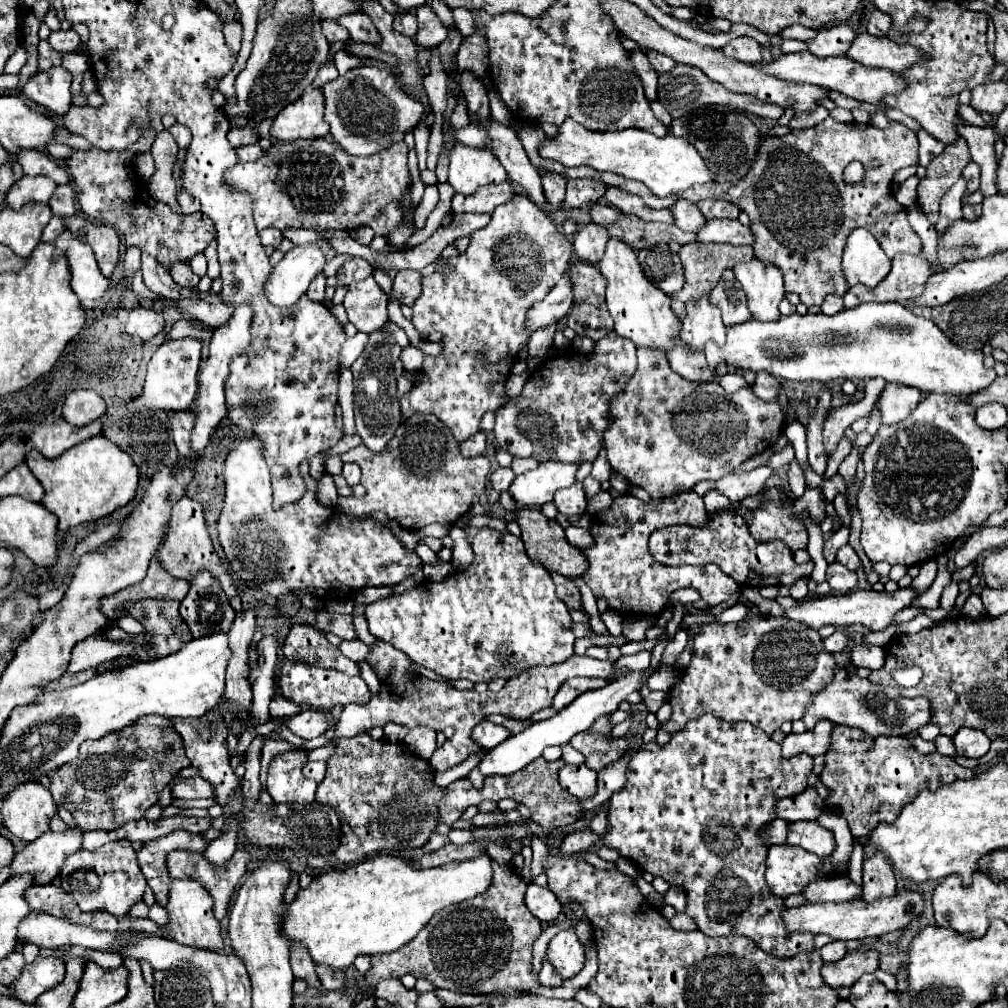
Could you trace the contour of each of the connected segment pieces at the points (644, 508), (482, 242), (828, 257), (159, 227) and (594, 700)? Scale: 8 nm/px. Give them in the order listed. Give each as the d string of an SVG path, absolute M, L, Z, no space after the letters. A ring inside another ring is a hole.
M688 491L678 497L658 499L650 503L642 503L634 495L620 495L614 499L612 507L606 509L608 515L598 515L592 525L590 533L594 543L582 549L588 571L584 571L582 579L592 589L594 597L604 597L608 607L619 609L621 616L662 615L662 611L670 605L670 595L682 587L692 587L700 593L700 597L710 605L720 605L728 597L740 591L738 583L724 575L714 565L698 565L698 567L666 567L660 565L648 553L648 537L654 529L668 527L668 525L690 525L690 527L704 527L708 523L708 513L704 509L702 497Z
M514 193L508 203L498 205L490 223L470 235L468 251L448 259L450 269L446 269L446 275L432 273L422 279L422 293L412 305L412 325L426 335L440 331L444 335L444 353L438 357L426 357L422 367L426 379L414 385L414 389L400 399L402 415L410 417L412 413L434 413L450 427L452 435L460 443L480 431L482 415L486 411L496 411L508 401L504 395L504 383L518 359L518 347L528 341L528 331L524 329L526 311L536 301L544 299L562 279L570 253L572 245L568 237L562 235L548 215L544 215L544 211L540 211L528 197Z
M824 119L822 123L810 127L810 129L794 129L788 135L776 137L776 135L760 135L760 143L758 143L758 151L756 151L756 159L750 167L750 171L746 173L746 177L742 177L736 183L726 183L726 185L718 185L718 183L710 183L708 189L706 185L695 185L694 187L684 191L682 195L672 195L672 197L656 197L650 189L646 189L642 183L638 181L628 181L622 179L622 175L614 175L614 173L602 173L602 171L594 171L592 167L565 167L558 161L552 159L542 159L542 155L538 153L538 145L542 141L546 141L546 133L542 131L540 125L528 125L518 133L528 157L532 159L534 167L544 167L546 171L554 171L566 178L586 178L586 179L602 179L606 185L616 185L632 195L640 195L644 199L644 203L652 209L664 209L674 205L674 201L678 199L686 199L697 203L704 199L724 199L730 201L734 205L738 205L738 209L746 211L750 217L750 229L754 231L754 255L762 261L774 263L776 267L782 269L784 273L784 287L786 293L796 293L800 297L800 301L808 307L812 305L822 305L824 297L828 293L836 293L836 295L844 295L848 289L848 283L842 275L842 251L846 245L848 235L856 229L856 227L864 227L868 229L878 243L882 245L882 249L886 251L886 255L902 255L902 253L910 253L910 255L918 255L922 249L922 243L918 239L918 235L914 233L914 229L908 223L908 213L902 205L898 205L898 201L892 195L890 183L892 177L898 169L908 167L908 165L918 165L918 139L916 133L910 131L906 125L892 121L888 129L878 129L872 123L838 123L836 119ZM850 161L860 161L866 169L866 175L860 183L846 183L842 173L846 169L846 165ZM872 161L878 161L878 165L874 167Z
M146 125L138 143L130 145L126 151L74 151L66 165L74 177L72 181L82 211L88 217L104 221L106 225L114 225L118 233L124 233L127 248L140 245L142 253L152 255L158 263L170 269L176 261L188 261L194 253L204 251L214 239L214 225L202 213L176 215L168 205L152 201L146 189L138 189L138 181L134 181L134 169L130 165L138 153L150 151L154 139L154 129Z
M650 669L644 671L630 671L624 677L612 679L606 687L598 689L598 691L586 691L582 693L578 699L574 699L568 707L564 707L562 711L558 711L554 717L546 719L546 721L538 721L534 725L530 725L528 729L524 729L518 735L510 735L506 741L502 741L498 747L486 751L486 755L482 757L482 761L476 765L476 769L484 775L484 777L492 777L492 775L512 775L516 771L520 771L522 767L526 767L532 759L538 759L542 755L542 751L546 747L552 745L564 745L570 743L570 739L580 733L580 731L588 731L592 727L592 723L602 717L602 715L610 715L614 711L618 711L620 703L626 701L626 697L634 691L640 689L642 681L648 679L648 673L652 673Z

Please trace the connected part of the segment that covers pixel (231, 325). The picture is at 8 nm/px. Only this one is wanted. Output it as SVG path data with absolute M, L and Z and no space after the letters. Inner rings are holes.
M242 303L232 313L230 321L224 323L224 327L218 327L218 331L214 331L214 335L212 335L208 361L200 365L200 387L198 387L198 399L196 399L198 417L196 417L196 427L192 431L192 455L190 457L202 455L202 451L204 451L208 439L210 439L210 431L226 415L224 383L226 383L228 373L230 373L228 365L230 365L230 359L234 357L234 353L240 353L250 345L250 323L252 323L252 307L250 307L250 303Z

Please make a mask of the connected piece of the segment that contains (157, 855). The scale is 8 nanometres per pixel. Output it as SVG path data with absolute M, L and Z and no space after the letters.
M172 831L164 837L146 841L142 845L142 849L138 849L138 863L140 869L150 885L150 889L154 891L154 897L160 905L166 905L168 901L168 881L170 875L166 871L166 855L174 849L185 848L188 851L204 852L208 846L208 839L204 835L196 835L196 833L188 833L188 831Z

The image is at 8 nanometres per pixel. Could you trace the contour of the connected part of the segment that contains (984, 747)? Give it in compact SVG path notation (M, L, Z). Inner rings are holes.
M962 727L962 729L954 735L952 741L954 741L954 745L956 745L958 755L962 755L962 757L974 757L974 759L978 759L978 757L982 757L984 753L988 753L990 743L992 743L992 741L988 741L988 737L986 737L982 731L978 731L978 729L968 729L968 727Z

